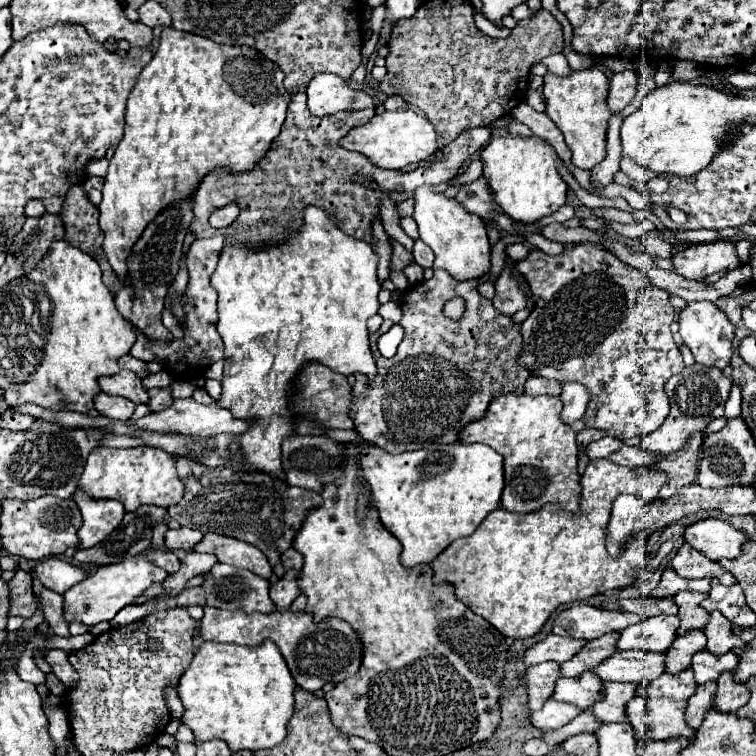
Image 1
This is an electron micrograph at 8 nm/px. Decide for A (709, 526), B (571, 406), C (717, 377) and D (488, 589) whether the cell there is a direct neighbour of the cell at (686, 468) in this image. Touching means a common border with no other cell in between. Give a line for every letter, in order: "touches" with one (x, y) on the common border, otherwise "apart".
A: apart
B: apart
C: touches (683, 444)
D: touches (656, 470)

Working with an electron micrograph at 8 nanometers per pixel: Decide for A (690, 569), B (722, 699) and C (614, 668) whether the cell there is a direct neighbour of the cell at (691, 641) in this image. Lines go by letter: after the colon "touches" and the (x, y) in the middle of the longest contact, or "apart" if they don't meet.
A: apart
B: apart
C: touches (663, 661)

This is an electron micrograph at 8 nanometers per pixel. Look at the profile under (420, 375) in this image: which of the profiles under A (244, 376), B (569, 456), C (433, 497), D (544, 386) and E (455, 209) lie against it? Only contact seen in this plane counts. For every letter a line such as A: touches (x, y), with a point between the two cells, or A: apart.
A: touches (374, 362)
B: touches (487, 409)
C: touches (402, 451)
D: touches (525, 384)
E: touches (454, 277)

